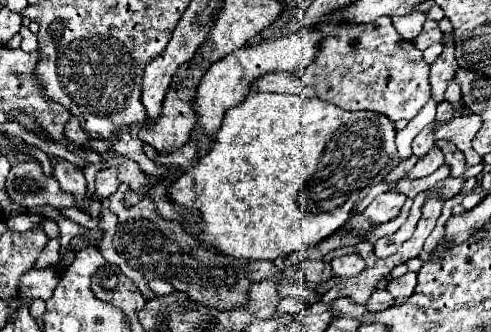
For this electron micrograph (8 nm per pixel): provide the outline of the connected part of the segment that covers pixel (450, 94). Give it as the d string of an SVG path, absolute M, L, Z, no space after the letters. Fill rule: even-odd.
M455 81L449 83L447 93L445 93L445 99L451 103L451 107L455 109L455 115L457 115L457 117L463 115L463 113L459 111L459 109L463 107L463 101L461 101L461 89L459 89L459 85L455 85Z

